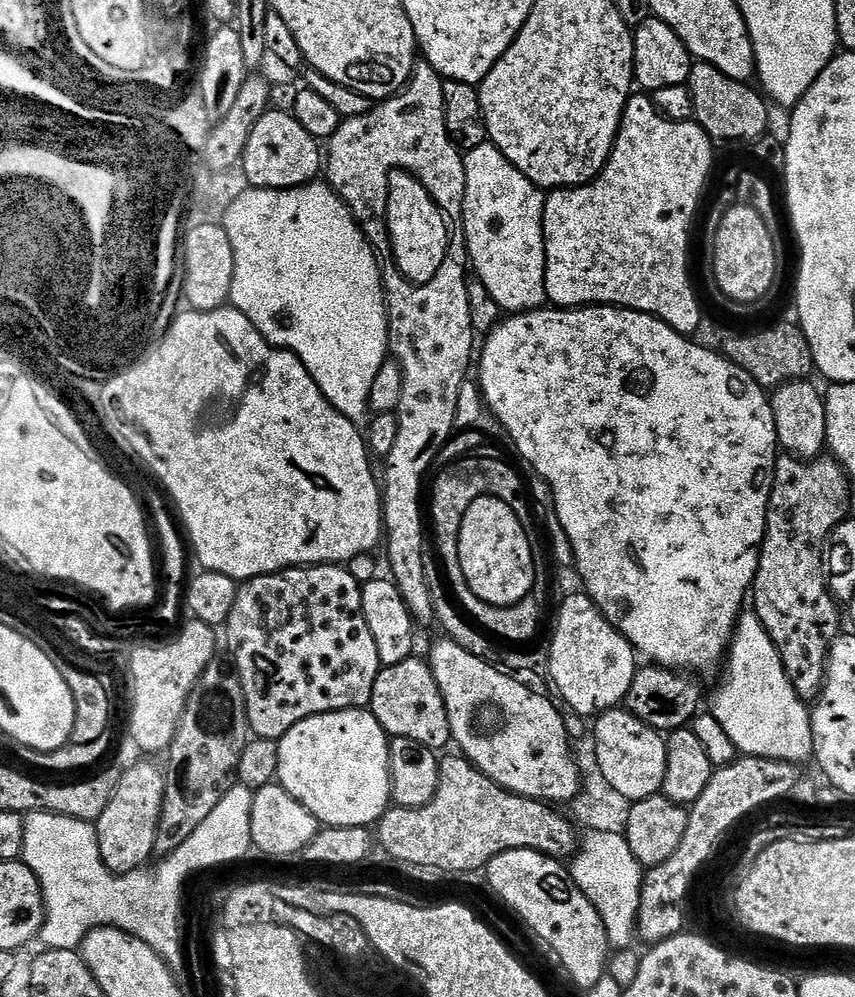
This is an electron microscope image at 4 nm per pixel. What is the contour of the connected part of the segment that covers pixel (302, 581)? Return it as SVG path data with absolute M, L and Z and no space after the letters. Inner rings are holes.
M313 564L311 566L301 566L298 568L284 568L280 572L275 572L274 574L266 574L265 576L259 576L253 580L243 581L236 589L236 601L234 602L234 610L230 614L228 623L226 625L226 631L228 631L228 644L232 647L232 660L236 665L234 665L234 671L237 676L239 676L242 682L242 690L246 694L246 706L248 707L248 726L253 737L261 736L267 740L279 741L281 736L285 736L292 727L298 722L302 722L306 718L311 716L317 716L323 712L345 712L347 708L358 708L361 710L367 709L372 702L372 695L374 694L374 682L378 678L378 674L381 670L381 662L378 658L378 646L374 646L374 637L370 634L370 626L366 626L366 618L360 615L360 607L362 606L362 594L360 589L362 587L361 581L355 580L350 573L347 572L347 567L338 564Z

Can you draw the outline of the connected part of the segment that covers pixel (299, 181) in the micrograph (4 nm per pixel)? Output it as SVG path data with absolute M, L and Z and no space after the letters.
M269 110L254 126L250 138L244 147L242 169L247 183L254 188L297 188L317 179L316 171L322 168L321 145L297 122L295 116L288 110Z

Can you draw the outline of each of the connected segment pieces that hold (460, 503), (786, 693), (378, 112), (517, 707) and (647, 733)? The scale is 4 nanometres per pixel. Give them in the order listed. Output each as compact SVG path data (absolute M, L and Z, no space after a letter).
M472 454L467 457L463 462L457 462L451 465L450 470L445 476L440 476L436 480L436 485L432 488L432 518L430 514L430 528L436 531L436 544L440 547L438 551L439 559L442 561L442 567L446 573L446 579L452 589L455 592L457 598L460 600L460 607L468 613L469 617L485 633L491 634L493 637L499 638L504 642L511 642L513 645L520 646L523 640L532 640L536 636L536 631L540 628L540 604L536 601L536 598L529 598L518 602L517 604L511 604L509 608L499 608L493 604L487 604L482 602L482 598L478 598L478 594L474 594L474 590L470 590L470 586L464 581L464 575L462 574L462 566L460 565L460 559L458 558L458 534L462 530L462 518L466 514L466 510L470 510L470 502L474 502L474 498L479 496L497 496L500 500L506 500L509 502L516 502L516 499L525 491L525 481L520 481L520 476L516 472L512 472L512 468L508 464L503 464L500 460L491 460L488 456L476 456L480 454Z
M748 610L736 621L726 649L728 673L712 700L710 713L726 732L737 753L761 756L767 760L785 760L799 765L799 760L813 755L809 705L797 694L784 669L780 651L766 626Z
M426 62L417 63L412 69L412 78L403 91L377 103L373 108L376 108L373 112L364 112L361 116L349 115L326 144L326 183L344 199L345 206L349 208L351 204L356 204L360 212L366 212L366 204L387 202L387 178L393 169L404 169L412 173L428 191L432 188L444 188L444 200L448 200L448 192L464 196L464 162L461 159L461 149L448 137L448 127L444 125L444 80L440 73L435 72Z
M440 638L433 646L430 667L448 711L452 740L460 747L457 749L481 772L485 772L494 783L507 792L512 792L515 796L527 796L529 800L572 802L580 796L582 777L570 746L568 750L570 733L565 724L565 717L542 693L531 692L520 681L523 679L497 668L495 664L486 663L482 658L462 650L462 646L447 638Z
M617 706L595 717L597 765L609 786L631 802L655 796L663 789L666 774L666 740L632 712Z

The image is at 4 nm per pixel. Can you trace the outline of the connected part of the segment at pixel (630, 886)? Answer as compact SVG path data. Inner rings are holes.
M589 831L588 837L581 839L578 851L570 860L572 880L582 890L582 894L598 910L604 923L602 932L616 948L628 948L638 936L636 919L640 909L640 888L644 885L645 869L634 858L627 839L618 833Z

